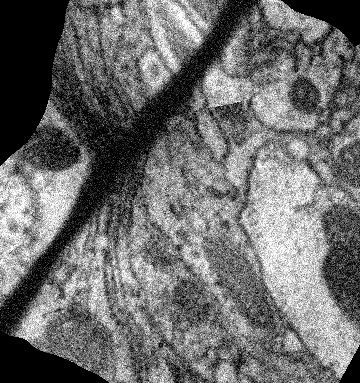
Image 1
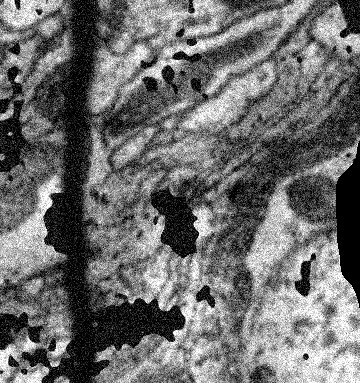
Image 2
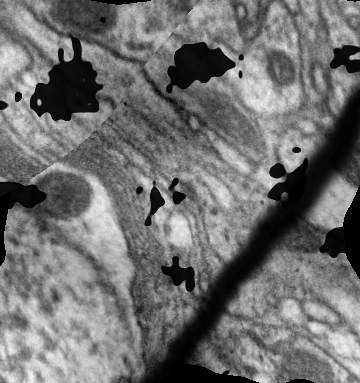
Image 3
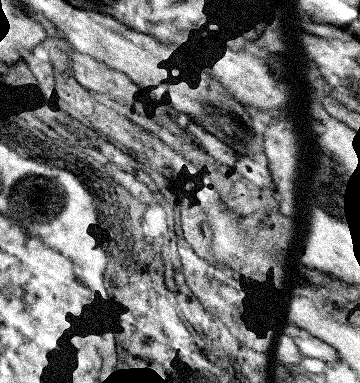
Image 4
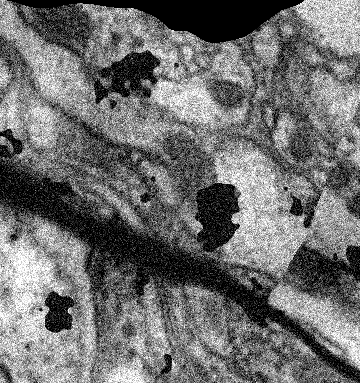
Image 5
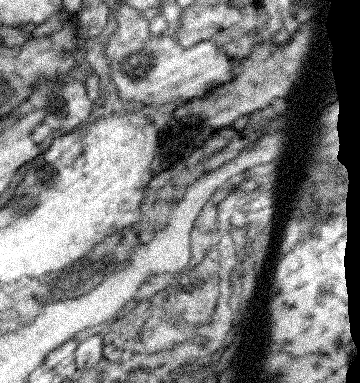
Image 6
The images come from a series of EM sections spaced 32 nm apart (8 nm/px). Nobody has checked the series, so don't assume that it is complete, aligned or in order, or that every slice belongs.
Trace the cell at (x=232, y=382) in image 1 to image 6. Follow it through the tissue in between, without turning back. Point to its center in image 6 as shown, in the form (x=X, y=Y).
(x=88, y=352)

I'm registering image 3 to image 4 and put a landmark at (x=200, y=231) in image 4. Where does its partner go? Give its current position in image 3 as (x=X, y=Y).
(x=225, y=239)

